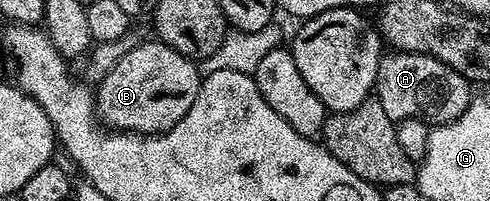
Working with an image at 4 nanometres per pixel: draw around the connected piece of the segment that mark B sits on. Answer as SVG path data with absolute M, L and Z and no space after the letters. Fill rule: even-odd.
M144 40L137 47L133 47L133 51L129 51L129 55L120 59L117 67L113 67L113 71L109 71L109 75L105 75L105 79L98 82L97 92L94 94L95 111L100 122L108 130L140 135L164 133L177 123L181 123L181 119L185 119L189 107L193 107L193 99L197 99L197 91L201 84L200 66L190 57L181 55L181 51L166 45L164 41L150 40Z

